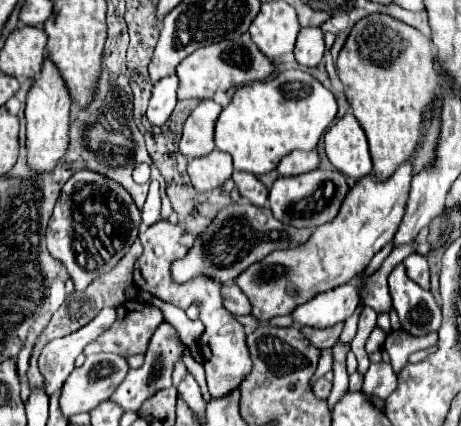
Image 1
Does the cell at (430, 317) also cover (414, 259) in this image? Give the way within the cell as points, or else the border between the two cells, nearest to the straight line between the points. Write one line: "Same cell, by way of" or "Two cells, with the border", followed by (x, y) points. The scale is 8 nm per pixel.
Two cells, with the border (403, 263), (405, 265), (407, 274), (411, 277), (411, 280), (414, 280), (417, 284), (419, 284), (419, 286), (422, 286), (424, 289), (429, 290)

